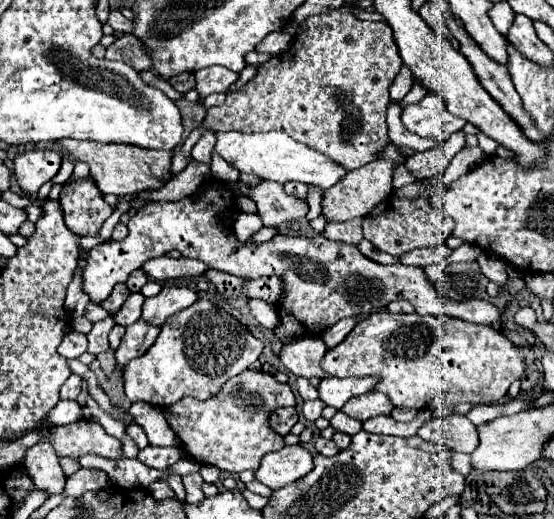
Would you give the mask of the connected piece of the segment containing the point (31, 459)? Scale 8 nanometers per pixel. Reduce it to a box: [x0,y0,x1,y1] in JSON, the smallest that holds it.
[23,440,65,494]

